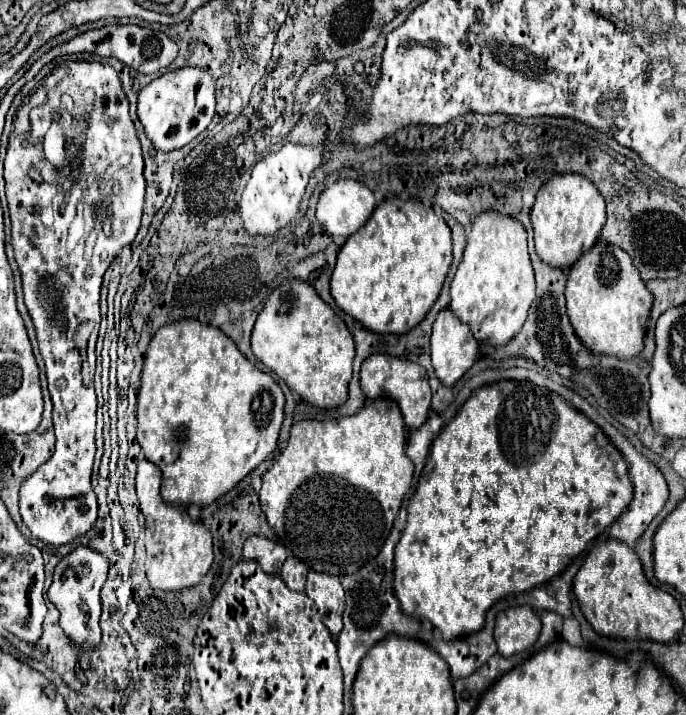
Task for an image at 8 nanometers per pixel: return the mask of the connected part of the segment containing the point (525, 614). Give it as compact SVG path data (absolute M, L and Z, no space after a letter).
M514 606L498 612L494 638L504 658L530 648L540 634L540 618L530 606Z

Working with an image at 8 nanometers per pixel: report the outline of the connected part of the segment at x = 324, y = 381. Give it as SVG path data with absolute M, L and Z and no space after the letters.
M286 278L272 290L254 324L252 352L304 402L318 408L334 408L346 402L354 340L344 320L306 282Z

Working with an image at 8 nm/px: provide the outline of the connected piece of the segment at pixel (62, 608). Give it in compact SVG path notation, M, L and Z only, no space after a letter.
M76 548L72 554L62 558L54 570L54 582L48 590L48 598L58 608L60 628L64 630L68 642L76 650L92 652L94 648L100 646L102 640L100 590L106 584L106 576L108 576L108 560L90 548Z

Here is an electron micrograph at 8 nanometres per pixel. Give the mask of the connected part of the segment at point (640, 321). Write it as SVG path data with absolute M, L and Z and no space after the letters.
M596 242L572 266L566 282L566 312L582 344L594 354L632 358L642 350L652 294L644 286L632 258L618 246Z

